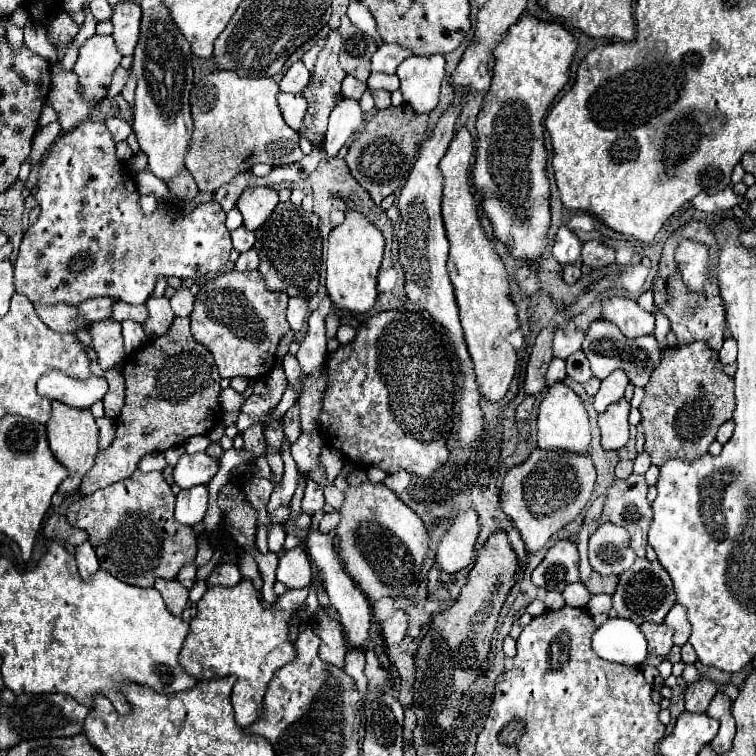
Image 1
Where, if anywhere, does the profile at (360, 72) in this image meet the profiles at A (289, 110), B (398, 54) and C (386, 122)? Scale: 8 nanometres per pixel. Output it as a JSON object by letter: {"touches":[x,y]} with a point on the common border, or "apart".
{"A":"apart","B":{"touches":[370,60]},"C":"apart"}

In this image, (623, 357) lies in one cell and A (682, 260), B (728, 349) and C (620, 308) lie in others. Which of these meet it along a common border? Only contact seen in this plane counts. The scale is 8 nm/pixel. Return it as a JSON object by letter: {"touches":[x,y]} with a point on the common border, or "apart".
{"A":"apart","B":"apart","C":{"touches":[622,332]}}

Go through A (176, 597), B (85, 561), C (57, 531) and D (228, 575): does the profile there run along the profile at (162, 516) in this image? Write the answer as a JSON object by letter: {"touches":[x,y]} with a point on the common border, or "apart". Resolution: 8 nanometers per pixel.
{"A":{"touches":[164,579]},"B":{"touches":[95,553]},"C":{"touches":[76,527]},"D":"apart"}

